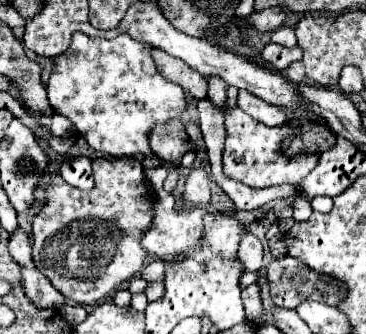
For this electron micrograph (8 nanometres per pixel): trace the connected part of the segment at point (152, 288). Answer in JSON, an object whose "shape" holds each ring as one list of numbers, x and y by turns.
{"shape":[[149,282,145,289,145,294,149,302,156,301,160,299,164,295,165,287,163,284,159,284,158,282]]}

